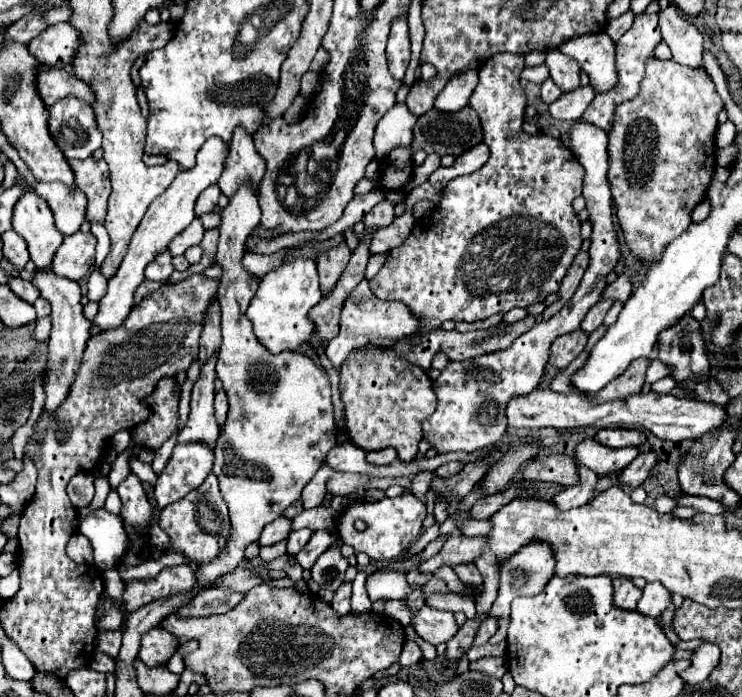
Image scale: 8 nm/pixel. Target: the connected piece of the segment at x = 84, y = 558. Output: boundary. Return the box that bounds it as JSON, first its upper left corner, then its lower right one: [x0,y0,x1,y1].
[66,533,94,565]

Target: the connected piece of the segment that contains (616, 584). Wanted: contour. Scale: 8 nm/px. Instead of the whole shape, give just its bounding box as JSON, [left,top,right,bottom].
[612,577,642,611]

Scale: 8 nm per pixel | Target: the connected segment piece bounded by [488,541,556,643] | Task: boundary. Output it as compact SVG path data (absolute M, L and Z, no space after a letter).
M532 541L532 543L524 545L520 551L516 551L514 555L510 555L508 559L498 561L498 567L500 567L498 599L494 601L492 611L488 613L490 617L498 619L498 631L494 635L494 639L498 637L498 641L494 641L494 643L500 643L506 639L506 629L510 625L510 603L512 603L512 599L518 595L538 595L546 587L546 583L552 579L554 565L556 565L554 551L546 541Z

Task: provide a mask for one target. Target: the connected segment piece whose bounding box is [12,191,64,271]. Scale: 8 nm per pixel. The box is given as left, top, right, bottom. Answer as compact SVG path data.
M34 191L26 193L14 209L12 225L14 231L24 237L30 251L30 261L36 265L36 269L50 269L52 257L64 235L56 231L54 217L46 201L40 199Z

